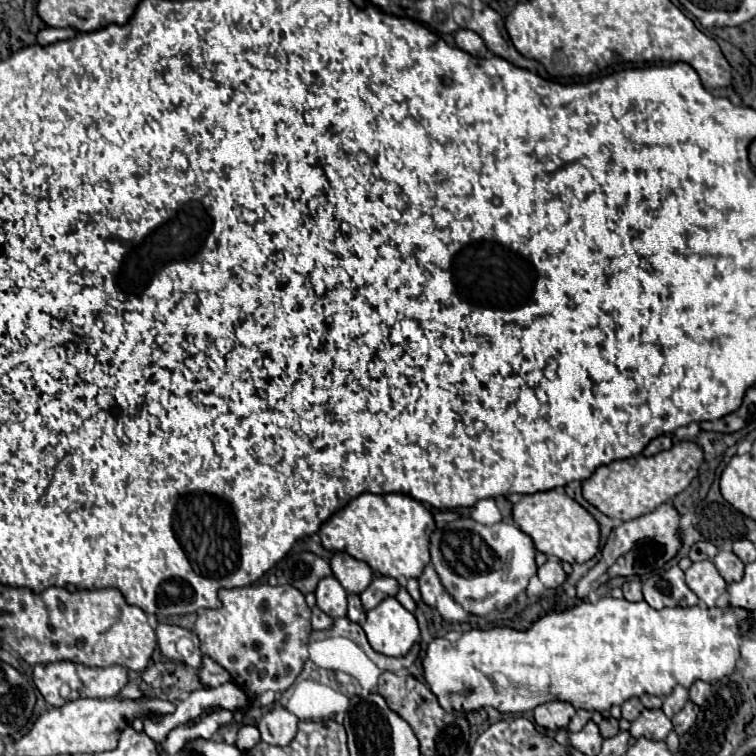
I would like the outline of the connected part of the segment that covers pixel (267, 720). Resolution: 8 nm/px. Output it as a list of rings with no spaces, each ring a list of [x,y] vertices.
[[[273,707],[261,717],[257,729],[265,743],[289,745],[297,733],[297,723],[299,719],[293,713],[289,713],[285,707]]]

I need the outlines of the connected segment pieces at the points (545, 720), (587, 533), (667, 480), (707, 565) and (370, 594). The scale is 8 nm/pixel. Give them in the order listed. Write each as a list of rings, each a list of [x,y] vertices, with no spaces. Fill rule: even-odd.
[[[549,701],[549,703],[537,705],[533,713],[535,713],[537,725],[557,731],[557,729],[565,729],[569,725],[571,717],[575,715],[575,709],[571,703],[565,703],[565,701]]]
[[[555,489],[523,495],[521,501],[513,505],[513,521],[519,525],[521,531],[525,531],[533,543],[535,549],[545,555],[555,555],[561,561],[567,563],[585,563],[595,557],[599,551],[599,523],[595,517],[583,509],[575,499],[571,499],[565,493],[557,493]]]
[[[679,441],[671,449],[653,457],[635,455],[621,461],[611,461],[599,467],[589,479],[583,481],[583,497],[611,519],[637,519],[655,511],[661,503],[681,493],[697,475],[703,463],[703,449],[693,441]]]
[[[699,561],[693,563],[685,571],[685,581],[689,589],[707,605],[713,607],[717,597],[725,591],[725,579],[719,575],[715,565],[711,561]]]
[[[375,577],[371,581],[371,585],[359,597],[363,601],[363,609],[369,611],[369,609],[377,607],[383,599],[395,597],[397,591],[399,591],[399,583],[393,577]]]

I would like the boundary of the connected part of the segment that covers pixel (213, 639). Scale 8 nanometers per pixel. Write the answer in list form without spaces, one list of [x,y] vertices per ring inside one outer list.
[[[249,585],[221,589],[219,601],[221,607],[205,609],[195,621],[203,655],[227,669],[231,681],[249,695],[289,689],[309,657],[307,641],[313,629],[305,595],[291,585]]]

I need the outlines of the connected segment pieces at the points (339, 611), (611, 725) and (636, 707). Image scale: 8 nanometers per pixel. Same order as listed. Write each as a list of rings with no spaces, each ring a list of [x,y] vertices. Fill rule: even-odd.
[[[325,577],[317,585],[317,607],[325,611],[329,617],[345,617],[347,615],[347,591],[335,577]]]
[[[609,717],[609,719],[603,719],[601,723],[599,723],[599,733],[607,739],[607,737],[613,737],[613,735],[617,735],[619,733],[619,725],[617,725],[617,719],[613,719],[613,717]]]
[[[629,699],[628,701],[625,701],[623,705],[621,705],[623,719],[627,719],[627,721],[637,719],[639,713],[641,713],[643,709],[644,707],[639,699]]]

